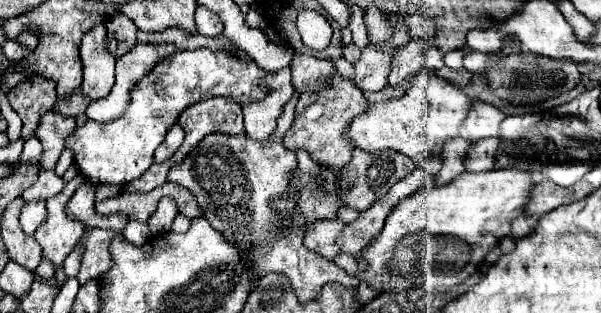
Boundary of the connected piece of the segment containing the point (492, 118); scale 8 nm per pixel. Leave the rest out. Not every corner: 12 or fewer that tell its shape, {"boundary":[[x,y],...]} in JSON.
{"boundary":[[475,102],[461,126],[463,138],[499,132],[509,114],[493,104]]}

